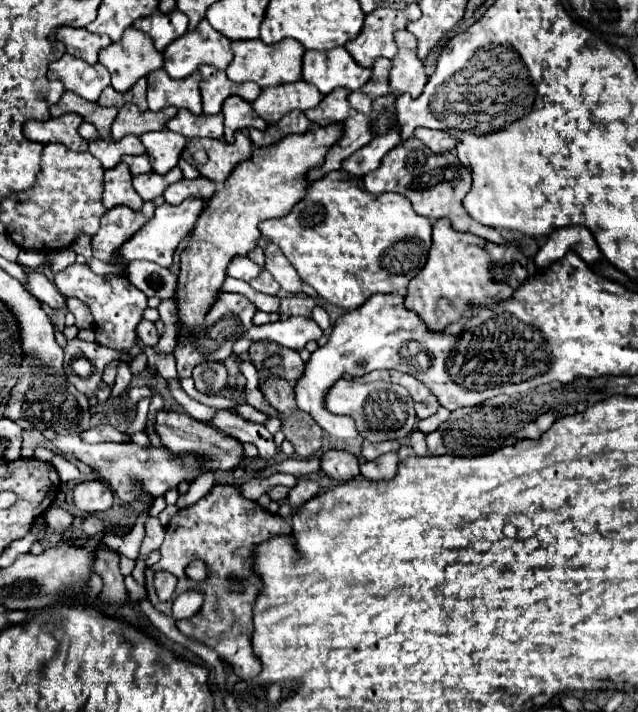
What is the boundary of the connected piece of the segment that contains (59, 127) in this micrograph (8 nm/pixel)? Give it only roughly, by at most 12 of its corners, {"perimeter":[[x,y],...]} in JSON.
{"perimeter":[[66,113],[48,121],[28,121],[24,135],[32,141],[62,143],[88,151],[78,135],[80,115]]}

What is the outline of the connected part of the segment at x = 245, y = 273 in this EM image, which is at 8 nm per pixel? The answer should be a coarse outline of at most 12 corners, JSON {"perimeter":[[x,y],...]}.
{"perimeter":[[234,257],[228,275],[252,281],[260,267],[248,257]]}

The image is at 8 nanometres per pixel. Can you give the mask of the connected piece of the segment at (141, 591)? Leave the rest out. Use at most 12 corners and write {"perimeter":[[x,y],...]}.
{"perimeter":[[131,575],[124,578],[129,597],[142,599],[146,596],[144,587]]}

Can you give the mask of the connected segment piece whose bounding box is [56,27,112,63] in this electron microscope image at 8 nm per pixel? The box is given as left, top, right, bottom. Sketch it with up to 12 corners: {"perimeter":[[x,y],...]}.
{"perimeter":[[60,27],[56,37],[70,55],[96,63],[108,35]]}

